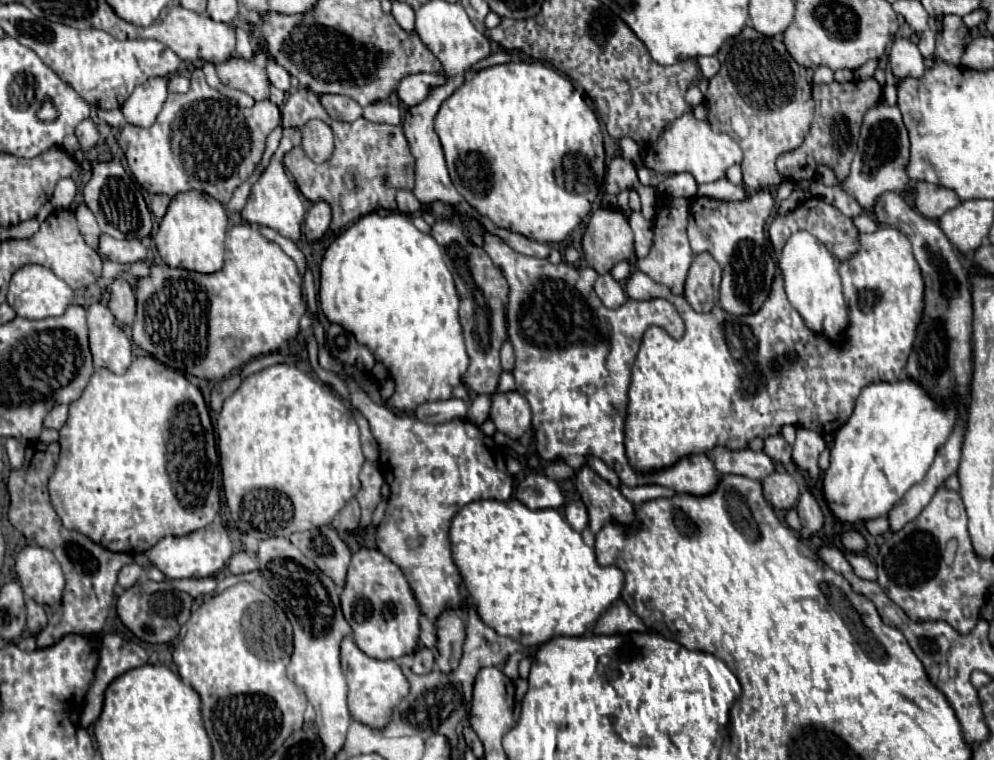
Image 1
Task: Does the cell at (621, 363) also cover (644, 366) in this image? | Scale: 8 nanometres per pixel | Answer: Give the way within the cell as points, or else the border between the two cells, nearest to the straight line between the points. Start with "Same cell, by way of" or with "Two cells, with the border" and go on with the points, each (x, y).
Two cells, with the border (650, 327), (645, 331), (645, 334), (643, 335), (640, 344), (640, 349), (637, 353), (632, 368), (632, 379), (628, 390), (629, 404)

